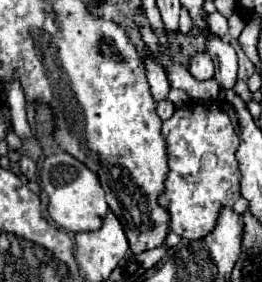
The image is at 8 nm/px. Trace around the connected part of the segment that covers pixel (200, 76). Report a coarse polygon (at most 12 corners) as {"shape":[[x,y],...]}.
{"shape":[[205,52],[191,58],[189,72],[197,80],[213,78],[213,62]]}

